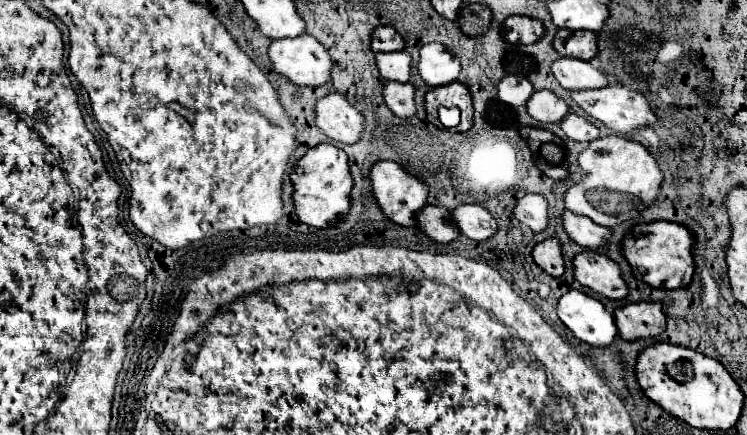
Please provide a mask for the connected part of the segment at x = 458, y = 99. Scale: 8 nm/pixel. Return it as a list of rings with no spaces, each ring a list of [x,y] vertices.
[[[452,82],[452,84],[446,84],[446,86],[438,86],[438,88],[430,88],[424,96],[424,108],[426,108],[426,116],[428,120],[442,128],[440,120],[438,120],[438,106],[456,106],[460,108],[460,124],[456,128],[452,128],[454,132],[466,132],[472,128],[472,98],[470,98],[470,90],[468,86],[460,84],[460,82]]]

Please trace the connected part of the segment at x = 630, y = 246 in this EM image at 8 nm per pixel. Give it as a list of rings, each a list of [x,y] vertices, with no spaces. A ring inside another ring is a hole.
[[[650,222],[650,224],[636,224],[630,232],[622,238],[622,254],[632,266],[632,272],[638,274],[642,282],[652,288],[686,288],[694,274],[694,258],[692,258],[694,236],[686,226],[674,222]],[[636,232],[644,232],[642,238],[634,240]]]

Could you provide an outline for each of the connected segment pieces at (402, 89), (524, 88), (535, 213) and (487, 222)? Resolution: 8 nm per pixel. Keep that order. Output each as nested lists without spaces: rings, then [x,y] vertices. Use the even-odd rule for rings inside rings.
[[[384,82],[384,104],[400,118],[410,118],[414,110],[414,86],[410,82]]]
[[[508,74],[498,82],[498,98],[510,106],[522,106],[532,96],[532,84],[524,76]]]
[[[526,194],[512,210],[514,218],[532,232],[542,232],[548,224],[548,202],[540,194]]]
[[[464,204],[464,206],[450,210],[450,214],[452,214],[452,220],[454,220],[456,228],[460,230],[460,234],[470,240],[476,240],[476,242],[486,240],[492,234],[496,234],[496,230],[498,230],[496,220],[480,204]]]

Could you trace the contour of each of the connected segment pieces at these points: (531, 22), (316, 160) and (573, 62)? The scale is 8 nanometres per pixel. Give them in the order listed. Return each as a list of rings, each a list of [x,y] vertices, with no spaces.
[[[508,16],[502,26],[506,28],[506,42],[516,44],[534,44],[542,38],[544,26],[540,20],[528,18],[528,16]]]
[[[318,144],[310,148],[292,168],[290,180],[294,186],[292,200],[296,216],[312,226],[312,228],[328,228],[334,226],[348,214],[350,210],[350,188],[352,178],[348,170],[348,156],[344,150],[332,146],[332,144]]]
[[[558,58],[552,66],[552,76],[566,90],[584,90],[584,88],[604,88],[606,76],[590,66],[586,60],[578,58]]]

